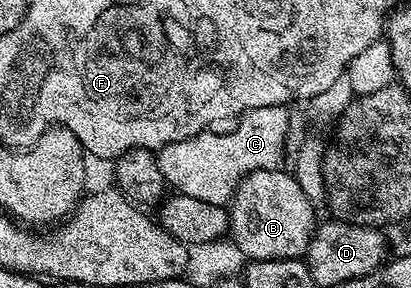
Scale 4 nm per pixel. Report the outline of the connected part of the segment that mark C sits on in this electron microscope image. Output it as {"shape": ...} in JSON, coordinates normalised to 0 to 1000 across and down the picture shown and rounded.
{"shape":[[[696,368],[628,372],[623,385],[603,385],[569,431],[574,441],[545,469],[506,448],[465,483],[384,514],[387,583],[406,622],[409,653],[530,719],[560,708],[582,632],[601,604],[620,590],[667,594],[686,569],[679,563],[698,497],[698,385]]]}

